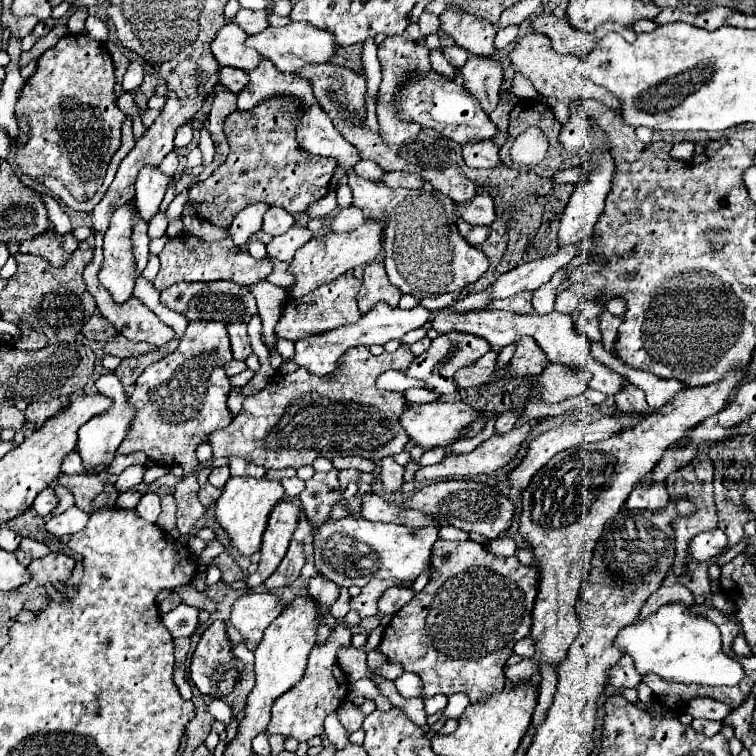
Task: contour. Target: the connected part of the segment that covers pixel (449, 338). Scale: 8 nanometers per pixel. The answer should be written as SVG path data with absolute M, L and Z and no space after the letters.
M448 332L448 334L440 334L438 338L432 340L430 348L416 356L412 360L412 364L408 366L408 370L404 372L406 376L410 378L418 378L418 380L424 380L426 386L438 394L438 396L448 396L452 392L456 392L456 384L454 384L454 372L466 364L472 364L476 362L482 354L486 354L490 348L488 348L488 342L486 340L480 340L480 336L468 336L468 334L462 334L462 332Z

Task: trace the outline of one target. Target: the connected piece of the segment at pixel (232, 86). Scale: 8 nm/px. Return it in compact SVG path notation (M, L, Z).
M220 68L220 84L230 92L240 92L248 82L248 74L240 68Z

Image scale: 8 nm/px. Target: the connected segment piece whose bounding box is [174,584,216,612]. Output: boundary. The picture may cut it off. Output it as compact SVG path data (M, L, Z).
M184 584L184 588L176 588L174 594L178 594L178 596L182 598L182 602L188 604L188 606L204 608L204 610L208 610L208 612L214 612L214 610L216 610L216 602L208 600L208 596L202 594L202 592L198 592L192 584Z

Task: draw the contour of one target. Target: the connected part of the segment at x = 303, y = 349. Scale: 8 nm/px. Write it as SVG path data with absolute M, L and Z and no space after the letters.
M384 302L376 304L370 312L364 312L360 314L358 322L356 324L348 324L344 328L336 328L332 332L320 332L320 336L304 336L304 340L298 340L296 342L296 352L294 352L294 362L298 366L306 366L312 374L318 374L318 376L326 376L330 374L340 356L352 348L352 346L372 346L372 344L386 344L388 340L396 338L400 340L408 330L414 330L414 328L420 328L424 326L426 322L430 322L432 314L430 310L424 310L420 306L416 308L410 308L410 310L402 310L402 308L392 308Z

